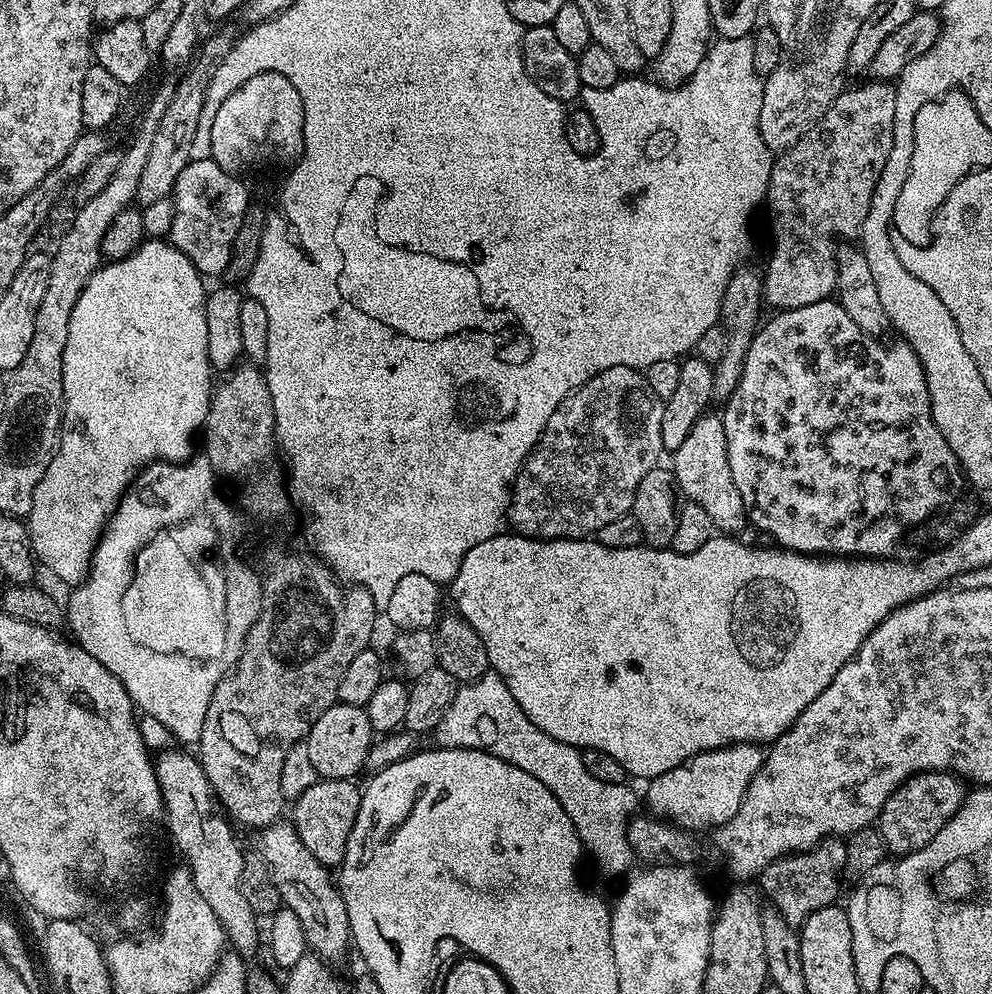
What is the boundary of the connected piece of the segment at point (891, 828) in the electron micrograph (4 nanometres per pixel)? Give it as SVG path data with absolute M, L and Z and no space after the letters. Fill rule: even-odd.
M920 772L917 776L911 776L897 792L890 794L879 814L878 831L884 839L885 849L899 858L926 847L964 805L964 788L965 781L950 772Z

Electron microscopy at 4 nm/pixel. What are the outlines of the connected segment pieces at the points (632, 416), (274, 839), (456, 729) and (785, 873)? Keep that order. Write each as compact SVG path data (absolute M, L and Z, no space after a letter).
M614 366L610 370L602 370L598 374L594 374L594 378L587 380L580 388L575 388L560 403L558 410L554 410L554 414L550 414L550 422L546 422L539 442L534 445L532 453L524 461L520 473L516 475L508 506L508 518L511 527L516 527L513 529L519 535L528 536L532 540L582 540L595 537L596 532L602 530L602 526L607 526L608 523L614 522L614 518L622 518L629 515L639 482L652 468L657 467L659 460L656 459L662 456L664 452L664 447L662 446L663 409L664 401L658 398L658 394L654 394L654 390L650 390L650 382L646 382L643 371L639 368Z
M291 822L274 823L263 829L259 836L263 863L271 869L283 907L293 911L302 922L307 947L325 962L342 959L348 948L350 952L352 931L346 914L346 902L333 877L332 880L328 877L329 869L318 862L310 850L306 850L302 838L298 838L296 825Z
M490 670L481 680L470 680L457 687L454 702L450 702L446 718L436 727L434 739L439 747L482 750L494 754L494 758L502 758L502 762L510 762L510 766L518 766L518 770L526 770L526 774L538 778L538 782L562 802L570 822L574 822L581 845L592 851L597 866L606 875L623 877L633 867L628 826L637 811L635 790L628 788L627 783L598 782L598 778L586 770L580 757L581 749L558 742L538 730L538 726L526 718L522 706L514 702L514 694L510 694L506 682L495 672Z
M829 838L816 844L809 852L794 852L775 860L766 870L760 873L758 883L764 887L769 896L771 907L794 926L804 923L814 910L836 904L840 896L840 872L845 871L848 858L848 846L843 839Z

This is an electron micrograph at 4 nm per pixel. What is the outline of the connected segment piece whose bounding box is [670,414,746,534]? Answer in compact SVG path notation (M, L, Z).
M705 414L698 418L698 422L694 422L686 442L682 442L682 446L678 446L671 457L670 468L676 475L679 491L691 503L702 506L702 510L710 514L710 522L714 522L716 529L724 534L736 534L746 524L744 503L742 494L738 494L738 486L734 486L734 478L730 475L724 421L719 415L712 415Z

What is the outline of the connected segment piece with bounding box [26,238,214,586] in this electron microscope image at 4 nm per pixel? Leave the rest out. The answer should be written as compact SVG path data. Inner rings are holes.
M148 238L141 244L138 251L130 254L124 260L114 260L97 268L96 273L86 282L78 302L74 306L74 314L70 314L70 334L66 334L66 350L62 354L62 382L64 383L64 420L60 424L60 442L50 462L46 466L46 474L42 474L42 482L34 490L34 502L28 511L26 523L32 551L36 553L37 561L44 564L67 586L84 583L88 578L92 556L96 552L101 535L112 519L113 512L124 493L140 474L140 469L157 462L184 462L193 455L192 439L197 439L203 429L204 419L212 401L214 391L214 369L208 360L206 350L206 314L204 313L204 298L206 295L205 277L200 271L167 239Z

